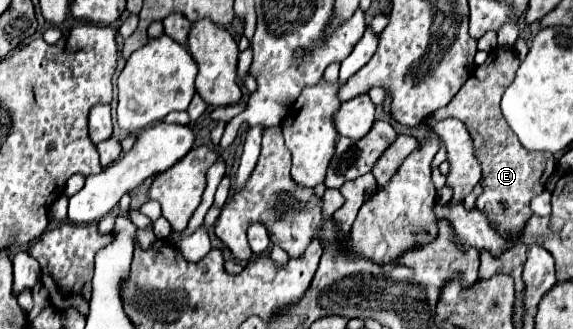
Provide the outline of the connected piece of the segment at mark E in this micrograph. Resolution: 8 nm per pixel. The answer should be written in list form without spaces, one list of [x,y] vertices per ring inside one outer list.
[[[506,47],[492,49],[486,63],[472,71],[472,75],[462,85],[462,89],[456,93],[456,97],[446,107],[438,109],[430,119],[426,119],[426,123],[432,129],[432,125],[438,119],[458,117],[460,121],[464,121],[466,129],[470,131],[474,147],[476,147],[476,155],[478,155],[478,161],[482,165],[482,173],[484,173],[482,175],[484,193],[478,197],[476,209],[484,211],[488,215],[492,227],[504,237],[506,243],[512,245],[500,257],[482,253],[478,279],[490,279],[494,273],[506,273],[514,279],[516,293],[522,293],[522,289],[524,289],[522,267],[526,261],[528,247],[524,243],[520,243],[518,239],[520,239],[520,233],[522,233],[526,221],[532,217],[530,199],[544,191],[548,177],[556,171],[556,159],[552,153],[526,151],[518,143],[518,137],[508,127],[508,123],[500,111],[500,99],[502,99],[506,87],[514,81],[518,67],[520,67],[520,59],[516,57],[516,53],[512,49],[506,49]]]

